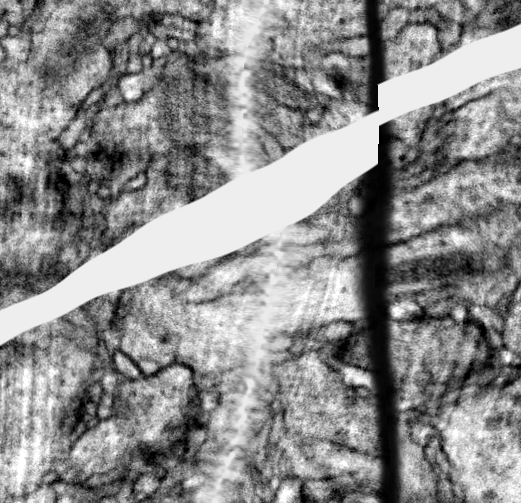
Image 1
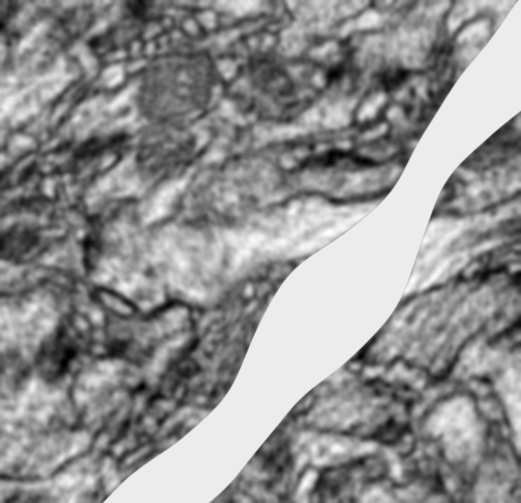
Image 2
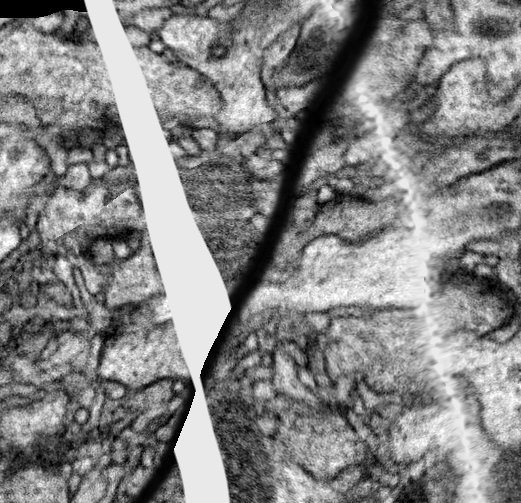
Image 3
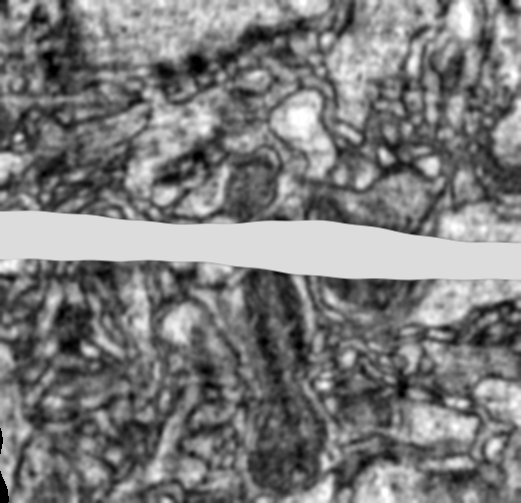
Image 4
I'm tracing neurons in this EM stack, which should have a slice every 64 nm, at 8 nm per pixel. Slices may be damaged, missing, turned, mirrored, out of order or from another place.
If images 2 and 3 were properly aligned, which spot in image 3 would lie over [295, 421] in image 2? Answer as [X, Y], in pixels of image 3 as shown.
[259, 443]

